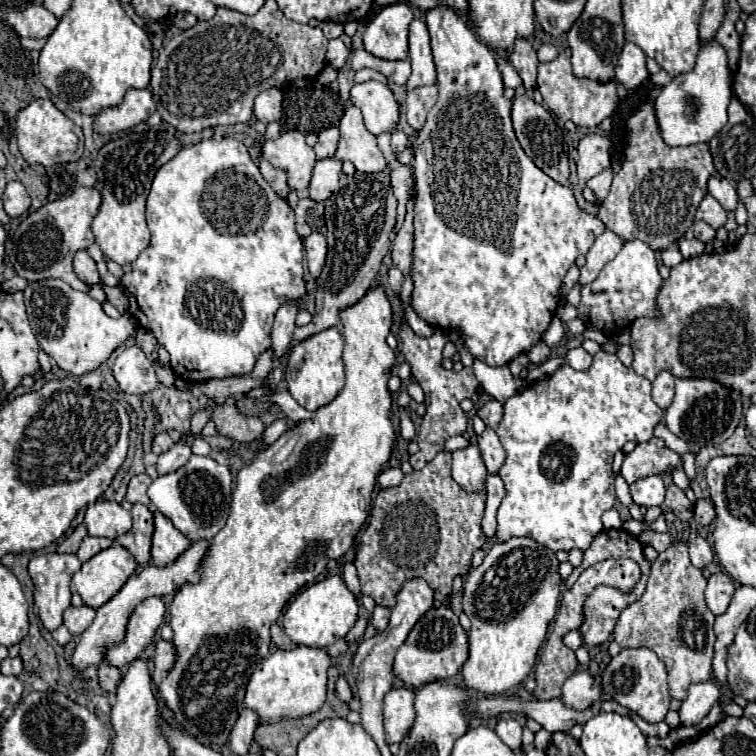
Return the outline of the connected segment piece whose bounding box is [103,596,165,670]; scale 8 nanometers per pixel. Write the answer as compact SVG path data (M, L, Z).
M153 596L143 600L129 616L125 638L119 644L109 646L105 650L103 656L105 662L109 662L119 670L125 670L131 664L131 660L139 658L145 652L145 648L155 636L155 630L163 622L163 616L165 616L165 602L161 598Z

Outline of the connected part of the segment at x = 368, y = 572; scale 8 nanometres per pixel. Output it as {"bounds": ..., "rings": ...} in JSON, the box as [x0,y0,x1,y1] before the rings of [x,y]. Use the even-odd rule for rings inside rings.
{"bounds":[355,452,487,608],"rings":[[[439,452],[431,462],[425,464],[423,470],[413,470],[411,474],[405,474],[403,482],[399,486],[393,486],[393,488],[383,488],[379,490],[375,502],[373,502],[373,510],[371,510],[371,516],[369,516],[369,522],[367,526],[361,530],[359,534],[359,540],[357,540],[357,556],[355,556],[355,566],[357,566],[357,574],[359,574],[359,580],[361,580],[361,594],[365,596],[371,596],[379,606],[385,606],[385,608],[393,608],[395,602],[397,602],[397,594],[399,590],[403,588],[403,584],[407,580],[413,580],[413,578],[423,578],[433,590],[441,590],[441,594],[449,596],[451,594],[451,582],[453,578],[459,574],[459,576],[467,576],[467,572],[471,570],[471,558],[473,558],[473,552],[483,548],[487,538],[485,534],[481,532],[481,512],[485,508],[485,494],[469,494],[465,492],[453,478],[451,478],[451,452]]]}

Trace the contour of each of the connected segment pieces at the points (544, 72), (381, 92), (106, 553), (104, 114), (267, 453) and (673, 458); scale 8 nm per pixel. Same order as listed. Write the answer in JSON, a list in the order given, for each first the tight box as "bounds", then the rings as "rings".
[{"bounds":[537,50,619,128],"rings":[[[563,50],[553,62],[539,64],[539,76],[537,76],[537,90],[543,96],[543,104],[547,104],[559,120],[571,120],[575,126],[583,128],[595,128],[601,124],[603,118],[609,118],[619,102],[615,82],[609,84],[597,84],[593,80],[575,78],[569,64],[569,50]]]},{"bounds":[351,82,399,134],"rings":[[[363,82],[351,88],[351,104],[361,108],[365,126],[371,134],[391,132],[399,120],[399,106],[393,92],[383,82]]]},{"bounds":[71,544,135,608],"rings":[[[113,544],[83,562],[83,568],[71,578],[71,592],[77,592],[85,606],[99,608],[121,590],[135,570],[133,556],[121,544]]]},{"bounds":[93,88,157,134],"rings":[[[129,88],[121,104],[117,104],[113,108],[105,108],[95,116],[93,128],[99,134],[127,130],[139,122],[145,122],[155,112],[155,108],[157,108],[157,104],[155,104],[151,90]]]},{"bounds":[159,288,395,746],"rings":[[[371,288],[355,306],[343,310],[341,322],[345,338],[343,390],[327,406],[321,406],[311,420],[297,422],[293,430],[259,452],[253,464],[239,470],[231,514],[223,530],[213,538],[201,564],[201,582],[185,584],[169,606],[177,662],[167,678],[159,682],[159,692],[173,710],[177,722],[195,740],[207,746],[223,746],[227,742],[239,716],[249,676],[269,654],[269,628],[281,616],[283,606],[293,594],[325,572],[329,560],[341,558],[351,548],[351,534],[355,540],[369,516],[377,474],[391,456],[395,430],[389,418],[391,394],[387,390],[387,380],[395,354],[385,342],[393,324],[393,312],[383,288]]]},{"bounds":[621,438,681,484],"rings":[[[653,438],[649,442],[637,444],[637,448],[625,456],[621,466],[621,476],[627,480],[627,484],[633,484],[645,476],[669,472],[671,468],[681,466],[681,456],[665,448],[663,440]]]}]

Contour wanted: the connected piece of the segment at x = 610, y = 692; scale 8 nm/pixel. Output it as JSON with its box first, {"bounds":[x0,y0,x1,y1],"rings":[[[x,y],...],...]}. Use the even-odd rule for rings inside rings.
{"bounds":[601,648,671,722],"rings":[[[623,648],[605,668],[601,686],[607,696],[639,714],[645,722],[661,722],[669,712],[671,696],[667,688],[667,672],[655,652],[649,652],[649,648]]]}

